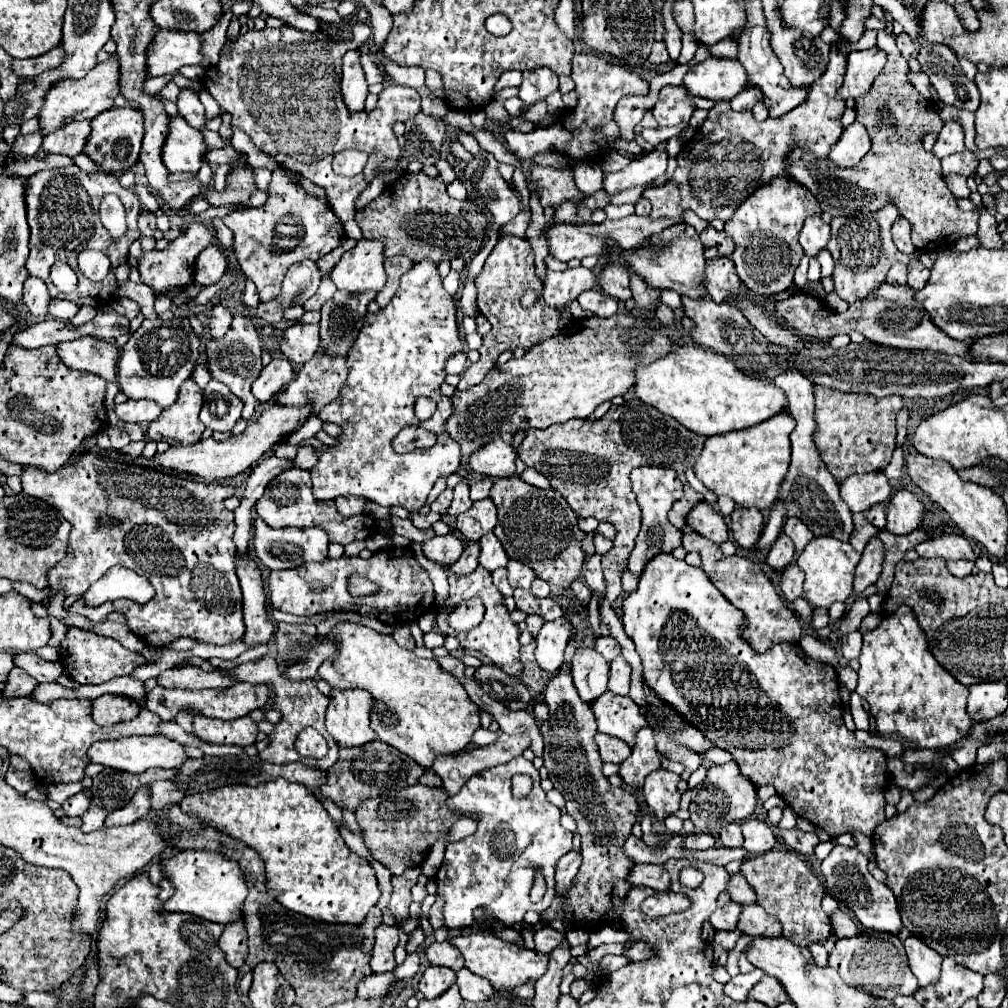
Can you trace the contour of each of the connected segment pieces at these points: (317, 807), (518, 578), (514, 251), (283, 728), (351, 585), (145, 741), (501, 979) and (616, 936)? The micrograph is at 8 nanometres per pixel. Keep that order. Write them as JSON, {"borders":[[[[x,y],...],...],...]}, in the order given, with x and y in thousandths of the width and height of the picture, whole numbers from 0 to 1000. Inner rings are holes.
{"borders":[[[[282,772],[262,776],[254,782],[248,780],[220,780],[214,784],[206,784],[202,788],[185,790],[179,796],[181,806],[194,810],[208,821],[214,821],[232,833],[242,835],[252,841],[264,859],[264,883],[276,893],[282,901],[302,907],[310,913],[333,915],[333,917],[359,917],[367,901],[377,891],[377,881],[373,873],[373,865],[365,853],[351,847],[343,835],[339,833],[335,821],[329,812],[321,804],[321,800],[312,792],[312,788],[298,778],[282,776]]],[[[506,556],[502,565],[504,565],[504,575],[506,575],[508,583],[526,583],[528,575],[532,573],[530,565],[526,565],[522,560],[518,560],[514,556]]],[[[508,232],[496,234],[492,246],[484,254],[476,274],[472,276],[472,286],[474,286],[474,308],[484,315],[484,319],[488,321],[488,327],[480,331],[476,357],[458,371],[454,387],[464,387],[474,379],[478,379],[480,373],[492,363],[492,357],[498,349],[510,347],[510,345],[528,345],[532,339],[541,338],[561,325],[556,308],[540,302],[538,295],[540,284],[532,274],[530,250],[522,236],[514,236]],[[522,288],[530,288],[534,294],[532,302],[526,306],[520,306],[516,302],[516,296]]],[[[278,671],[276,675],[270,677],[270,685],[272,685],[272,698],[270,700],[280,706],[280,714],[274,718],[274,726],[268,730],[270,736],[268,736],[268,740],[264,744],[258,746],[258,752],[264,754],[264,756],[270,756],[270,758],[284,758],[284,756],[294,756],[296,754],[296,756],[300,756],[305,760],[314,761],[319,764],[327,762],[335,754],[335,738],[331,736],[331,732],[325,728],[325,724],[321,720],[321,704],[325,702],[325,692],[313,683],[312,675],[292,677],[292,675],[286,675],[286,673]],[[306,720],[317,724],[317,728],[325,736],[325,748],[321,750],[320,754],[300,751],[292,742],[296,728]]],[[[352,568],[345,573],[345,585],[347,585],[347,589],[351,592],[363,591],[365,589],[373,589],[375,581],[371,577]]],[[[131,730],[131,732],[119,732],[115,736],[95,736],[87,744],[87,752],[89,752],[89,756],[101,758],[105,762],[113,762],[113,764],[129,766],[129,768],[141,768],[147,762],[179,762],[183,752],[187,752],[187,750],[185,750],[181,738],[167,734],[165,730],[159,730],[159,732]]],[[[472,925],[472,927],[466,927],[466,929],[452,929],[452,931],[448,931],[446,937],[452,938],[458,944],[462,960],[466,964],[478,968],[478,970],[484,970],[494,984],[508,982],[508,980],[512,980],[516,976],[522,976],[526,972],[532,974],[536,968],[540,968],[540,964],[544,960],[544,952],[546,952],[544,946],[536,946],[536,944],[524,942],[524,940],[514,940],[506,935],[490,931],[486,925]]],[[[597,919],[591,925],[585,925],[583,938],[585,941],[589,941],[595,937],[603,937],[603,935],[621,935],[621,925],[617,921],[609,921],[609,919]]]]}

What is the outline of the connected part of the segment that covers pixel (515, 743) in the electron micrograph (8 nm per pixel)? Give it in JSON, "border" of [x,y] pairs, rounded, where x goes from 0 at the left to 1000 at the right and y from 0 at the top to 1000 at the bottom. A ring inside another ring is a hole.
{"border":[[[498,728],[486,740],[468,742],[468,744],[452,748],[452,750],[433,752],[429,764],[438,772],[444,788],[450,790],[466,770],[470,770],[478,764],[490,762],[494,758],[502,758],[508,752],[516,750],[522,742],[526,742],[524,728],[510,728],[510,730]]]}

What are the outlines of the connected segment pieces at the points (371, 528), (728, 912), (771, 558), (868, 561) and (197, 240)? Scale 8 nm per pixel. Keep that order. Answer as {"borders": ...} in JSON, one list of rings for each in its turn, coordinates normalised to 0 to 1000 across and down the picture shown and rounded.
{"borders":[[[[288,464],[282,466],[276,474],[272,474],[266,480],[266,486],[254,500],[256,512],[268,522],[268,524],[284,524],[284,522],[296,522],[296,524],[319,524],[325,532],[327,538],[335,538],[339,542],[347,540],[349,536],[361,536],[367,534],[369,530],[375,528],[373,516],[365,510],[355,510],[349,514],[341,514],[331,506],[331,498],[315,498],[310,490],[310,480],[308,480],[308,468],[298,466],[298,464]]],[[[722,895],[720,899],[712,901],[706,909],[704,909],[704,917],[710,923],[730,923],[732,921],[732,909],[734,909],[736,899],[730,899],[728,895]]],[[[776,528],[772,532],[772,536],[766,540],[762,552],[760,552],[760,560],[766,563],[766,565],[778,565],[784,558],[786,558],[786,552],[788,552],[788,542],[786,542],[786,536]]],[[[867,532],[861,538],[847,567],[847,589],[849,591],[855,591],[855,587],[871,575],[873,565],[875,565],[875,556],[877,556],[877,540]]],[[[190,218],[187,222],[187,226],[175,236],[171,238],[163,248],[149,248],[149,250],[141,250],[139,258],[137,258],[137,270],[139,270],[139,278],[141,282],[149,284],[155,292],[161,292],[163,288],[169,286],[185,286],[187,282],[192,280],[192,262],[196,252],[212,242],[212,228],[196,218]]]]}

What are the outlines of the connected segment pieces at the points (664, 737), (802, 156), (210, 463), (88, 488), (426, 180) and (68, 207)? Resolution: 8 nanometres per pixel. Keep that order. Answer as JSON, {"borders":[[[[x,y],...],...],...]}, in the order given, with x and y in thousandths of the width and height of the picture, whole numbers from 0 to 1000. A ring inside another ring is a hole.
{"borders":[[[[629,397],[629,399],[619,399],[617,403],[607,403],[599,411],[597,417],[589,417],[589,419],[563,417],[560,421],[546,423],[546,427],[524,427],[518,442],[514,444],[514,454],[522,462],[544,472],[548,484],[554,486],[562,494],[562,498],[573,512],[589,512],[593,518],[609,520],[609,524],[611,524],[609,542],[601,550],[597,550],[597,567],[599,567],[599,575],[601,575],[601,588],[595,599],[595,615],[597,615],[597,619],[603,621],[605,631],[611,633],[611,637],[617,643],[617,651],[627,661],[627,681],[625,681],[623,688],[627,688],[631,698],[641,708],[643,720],[649,724],[649,734],[651,734],[653,746],[663,750],[669,756],[679,758],[679,762],[685,766],[688,766],[694,760],[696,752],[690,746],[687,746],[685,742],[667,734],[663,730],[663,726],[657,724],[655,716],[647,708],[643,708],[645,698],[641,694],[639,677],[637,677],[637,657],[629,645],[629,637],[623,633],[623,629],[617,623],[617,615],[607,605],[606,598],[617,588],[617,569],[621,565],[623,550],[627,548],[629,536],[635,526],[635,502],[631,500],[629,490],[625,486],[627,464],[647,460],[647,462],[667,464],[675,472],[675,476],[679,478],[679,492],[663,508],[663,516],[669,522],[677,524],[683,506],[696,496],[696,492],[683,482],[679,468],[681,468],[681,464],[688,462],[690,454],[696,448],[698,437],[700,437],[698,433],[685,429],[669,415],[655,411],[651,405],[647,405],[635,397]]],[[[873,30],[871,46],[879,50],[881,62],[867,77],[865,87],[849,97],[849,119],[857,121],[865,133],[865,149],[847,167],[827,169],[825,179],[825,169],[802,167],[802,149],[788,147],[782,153],[780,173],[810,192],[815,210],[821,210],[823,214],[867,210],[873,208],[877,200],[889,200],[893,214],[901,216],[905,222],[905,240],[911,248],[940,248],[950,236],[968,232],[969,213],[952,210],[946,192],[938,187],[933,159],[915,147],[915,135],[921,131],[933,131],[937,125],[935,117],[927,111],[927,103],[901,81],[901,62],[889,48],[887,36]]],[[[270,401],[258,411],[256,417],[248,419],[240,431],[228,433],[226,437],[220,437],[220,438],[216,438],[212,435],[198,437],[196,440],[192,440],[188,444],[169,442],[165,448],[155,448],[153,458],[165,466],[175,466],[175,468],[198,472],[202,478],[216,478],[216,476],[222,476],[228,472],[236,472],[236,470],[244,468],[248,462],[252,462],[260,454],[260,450],[264,450],[274,438],[278,438],[282,433],[300,425],[308,411],[310,411],[308,401],[302,401],[302,403]]],[[[85,448],[79,452],[77,460],[65,460],[56,470],[44,470],[44,466],[32,466],[30,462],[24,464],[22,486],[28,492],[52,500],[71,520],[67,550],[48,571],[50,581],[63,581],[65,589],[77,589],[77,593],[69,599],[67,607],[83,611],[91,619],[103,617],[107,609],[113,605],[121,607],[125,611],[129,627],[133,627],[147,641],[153,643],[167,641],[175,633],[190,633],[200,639],[216,639],[216,641],[240,635],[244,621],[240,611],[240,585],[232,565],[234,542],[230,538],[234,518],[232,508],[222,504],[222,496],[230,492],[234,486],[232,482],[196,480],[181,470],[169,472],[119,458],[117,468],[113,468],[113,460],[109,456]],[[99,510],[111,510],[113,514],[121,516],[121,520],[111,524],[99,524],[97,522]],[[113,560],[119,560],[123,563],[133,565],[139,571],[145,571],[153,581],[155,591],[147,599],[137,599],[131,595],[113,595],[103,597],[101,601],[95,603],[85,601],[81,589]]],[[[401,171],[397,177],[393,177],[393,181],[387,181],[373,198],[369,198],[363,206],[355,208],[353,220],[359,226],[361,236],[377,238],[381,242],[383,254],[401,252],[409,260],[417,260],[423,256],[427,256],[433,262],[438,258],[448,258],[448,256],[458,256],[464,260],[478,246],[480,234],[482,234],[482,212],[468,198],[456,200],[456,198],[446,196],[438,177],[425,175],[421,171],[415,171],[415,173]]],[[[73,163],[65,165],[65,167],[52,167],[52,169],[30,175],[26,181],[26,214],[28,214],[28,224],[30,224],[30,254],[28,254],[26,266],[28,266],[30,274],[44,278],[54,296],[71,298],[77,304],[85,302],[85,304],[97,306],[101,298],[103,300],[109,298],[109,292],[115,286],[115,276],[113,276],[111,268],[115,264],[119,264],[119,260],[125,260],[127,244],[139,236],[137,210],[139,210],[137,194],[131,188],[121,187],[115,175],[107,175],[101,171],[83,171]],[[103,192],[115,192],[125,206],[127,228],[119,236],[109,234],[107,228],[99,220],[97,206],[99,206],[99,198]],[[87,246],[101,248],[111,260],[109,272],[101,280],[91,280],[77,268],[75,254]],[[54,258],[65,258],[77,272],[77,286],[71,292],[58,292],[58,288],[54,286],[54,282],[50,278],[50,266],[52,266]],[[101,286],[103,286],[103,294],[97,294]]]]}

